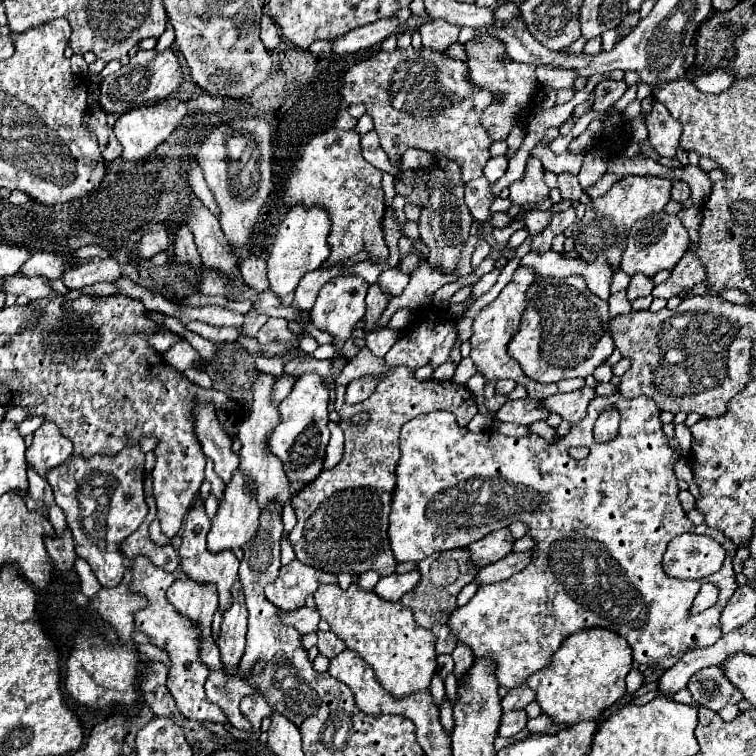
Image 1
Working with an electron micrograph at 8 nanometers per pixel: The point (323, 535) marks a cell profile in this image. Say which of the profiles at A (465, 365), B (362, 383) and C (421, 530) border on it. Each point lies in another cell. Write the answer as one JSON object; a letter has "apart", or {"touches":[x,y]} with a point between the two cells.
{"A":{"touches":[457,381]},"B":{"touches":[368,396]},"C":{"touches":[397,465]}}

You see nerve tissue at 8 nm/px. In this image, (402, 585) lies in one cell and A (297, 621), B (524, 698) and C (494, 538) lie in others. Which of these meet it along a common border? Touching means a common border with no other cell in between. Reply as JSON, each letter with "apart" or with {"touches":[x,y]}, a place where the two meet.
{"A":"apart","B":"apart","C":"apart"}

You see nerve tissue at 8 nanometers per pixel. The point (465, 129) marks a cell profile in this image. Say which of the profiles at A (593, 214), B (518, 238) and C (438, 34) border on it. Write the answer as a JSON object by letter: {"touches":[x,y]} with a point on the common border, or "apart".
{"A":"apart","B":"apart","C":{"touches":[433,49]}}

